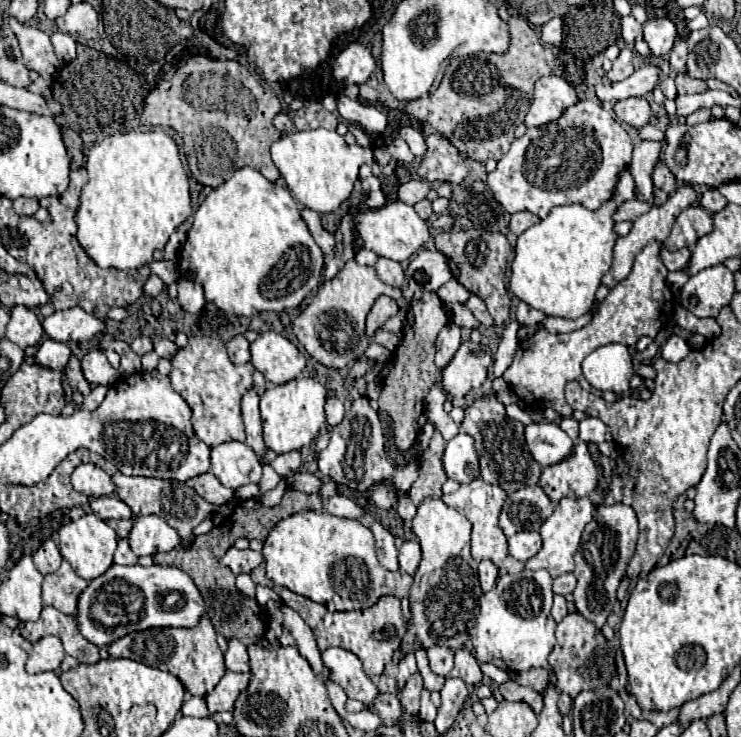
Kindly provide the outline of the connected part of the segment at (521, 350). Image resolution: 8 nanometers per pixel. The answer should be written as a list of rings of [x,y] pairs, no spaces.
[[[652,241],[636,255],[630,275],[614,289],[610,289],[608,297],[600,303],[598,313],[582,329],[570,333],[550,333],[546,329],[540,329],[534,333],[534,337],[520,341],[514,361],[502,377],[508,385],[514,387],[516,395],[526,403],[528,409],[544,411],[552,407],[562,417],[572,417],[574,409],[564,399],[564,385],[568,381],[578,381],[584,389],[592,389],[580,369],[586,355],[608,343],[622,343],[630,347],[642,335],[648,335],[652,339],[658,335],[660,327],[674,313],[674,295],[666,287],[668,269],[660,259],[660,249],[662,243]]]

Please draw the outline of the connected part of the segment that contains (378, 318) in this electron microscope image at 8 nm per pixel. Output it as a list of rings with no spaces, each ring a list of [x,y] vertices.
[[[386,295],[378,297],[376,303],[374,303],[374,307],[372,307],[372,311],[370,311],[370,315],[368,315],[368,319],[366,319],[366,333],[374,335],[374,331],[380,325],[384,325],[390,317],[394,317],[398,311],[400,311],[400,307],[396,305],[394,299],[390,299]]]

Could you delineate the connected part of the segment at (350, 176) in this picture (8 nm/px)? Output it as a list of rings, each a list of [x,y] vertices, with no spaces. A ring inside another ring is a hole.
[[[312,129],[296,131],[280,137],[272,145],[272,161],[280,175],[286,179],[292,195],[306,207],[318,213],[336,211],[352,193],[358,179],[358,169],[364,163],[364,153],[360,145],[348,145],[336,131]]]

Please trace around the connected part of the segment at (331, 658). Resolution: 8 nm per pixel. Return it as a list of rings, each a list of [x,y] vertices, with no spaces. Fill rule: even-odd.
[[[330,647],[322,653],[322,661],[330,669],[330,679],[338,683],[350,699],[358,699],[366,707],[374,701],[378,689],[370,677],[366,677],[360,659],[354,653],[340,647]]]

